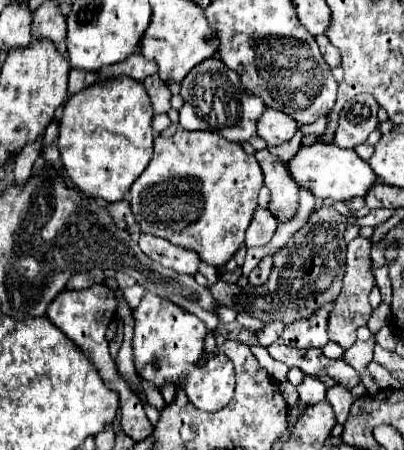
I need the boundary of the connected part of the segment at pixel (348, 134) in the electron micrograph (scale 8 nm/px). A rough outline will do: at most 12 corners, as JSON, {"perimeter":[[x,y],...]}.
{"perimeter":[[356,96],[342,108],[334,144],[356,148],[378,126],[378,102]]}

